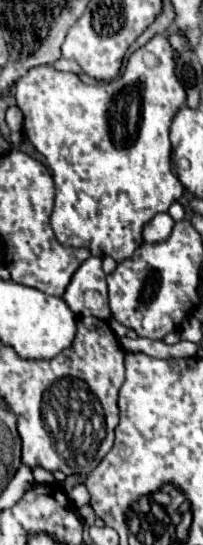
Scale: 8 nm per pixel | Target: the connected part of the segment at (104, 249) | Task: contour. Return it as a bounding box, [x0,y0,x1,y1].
[16,32,186,262]

